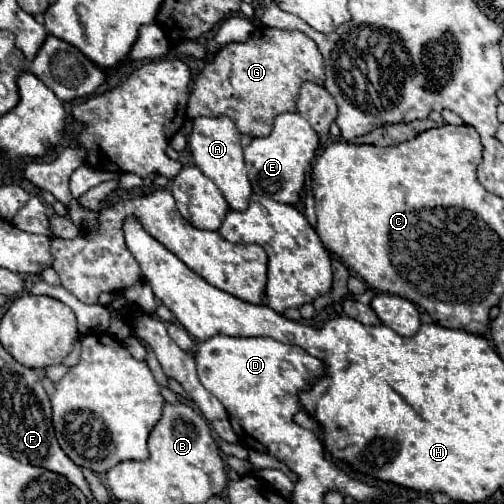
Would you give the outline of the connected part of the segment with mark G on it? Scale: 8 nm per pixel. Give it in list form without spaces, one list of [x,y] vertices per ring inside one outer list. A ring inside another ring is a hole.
[[[258,27],[244,43],[230,43],[216,51],[214,61],[206,63],[194,79],[188,99],[188,117],[230,117],[236,127],[250,137],[266,137],[274,117],[296,109],[302,81],[324,83],[324,61],[316,43],[300,31]]]

